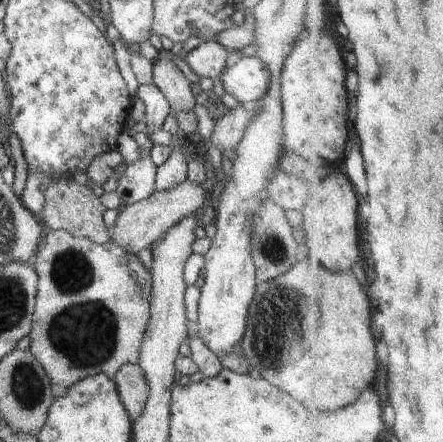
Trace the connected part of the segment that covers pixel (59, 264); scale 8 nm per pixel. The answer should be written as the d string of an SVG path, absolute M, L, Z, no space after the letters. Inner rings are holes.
M51 230L41 240L37 260L32 267L39 280L32 318L28 351L38 361L51 383L71 388L96 374L115 378L124 364L138 364L146 328L151 318L152 274L134 254L126 253L112 240L97 244L77 238L64 230Z

